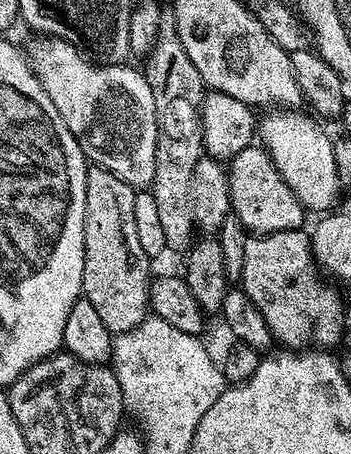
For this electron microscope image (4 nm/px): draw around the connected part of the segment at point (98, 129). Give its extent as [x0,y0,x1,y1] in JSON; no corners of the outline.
[28,36,158,188]

